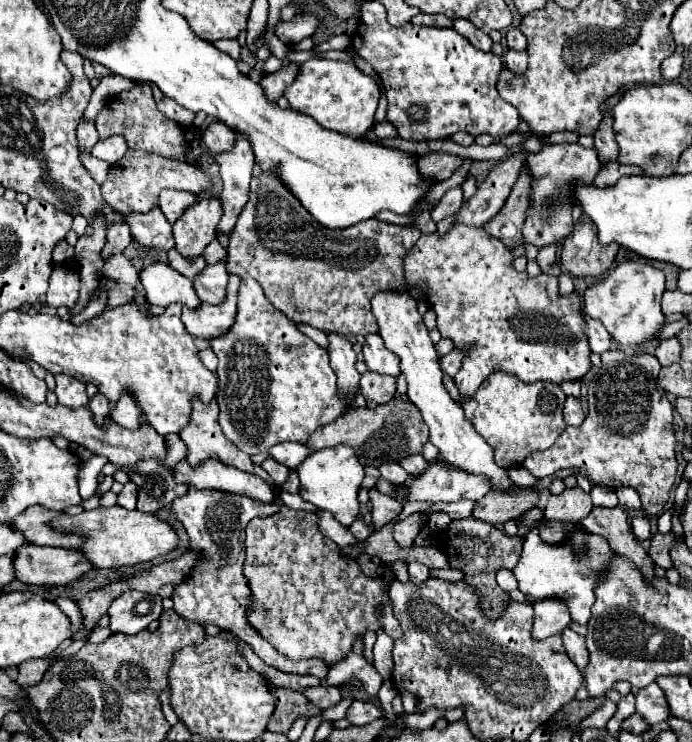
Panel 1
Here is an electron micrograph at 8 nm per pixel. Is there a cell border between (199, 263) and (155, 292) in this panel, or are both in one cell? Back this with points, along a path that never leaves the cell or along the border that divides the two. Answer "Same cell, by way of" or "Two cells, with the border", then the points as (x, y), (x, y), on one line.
Two cells, with the border (165, 260), (169, 264), (169, 267), (174, 268), (174, 270), (177, 270), (182, 276), (185, 276), (186, 278), (189, 278), (193, 281)

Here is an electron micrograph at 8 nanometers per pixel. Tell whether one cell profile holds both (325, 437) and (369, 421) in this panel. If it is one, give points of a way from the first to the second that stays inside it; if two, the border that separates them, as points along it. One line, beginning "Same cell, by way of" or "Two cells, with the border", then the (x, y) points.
Same cell, by way of (363, 432)

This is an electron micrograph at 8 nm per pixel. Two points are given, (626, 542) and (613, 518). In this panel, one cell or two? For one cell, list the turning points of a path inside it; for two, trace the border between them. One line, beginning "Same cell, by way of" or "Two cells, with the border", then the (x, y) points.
Same cell, by way of (621, 540)

